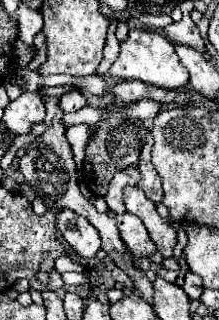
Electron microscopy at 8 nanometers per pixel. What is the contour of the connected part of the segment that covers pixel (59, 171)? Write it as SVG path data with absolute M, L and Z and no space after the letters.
M42 86L37 89L37 92L44 100L46 107L44 122L48 124L48 128L46 128L44 134L40 134L34 142L30 142L30 144L26 146L24 156L20 156L20 160L18 160L18 170L22 172L26 184L28 184L28 186L36 192L36 196L46 204L48 210L52 210L54 214L58 214L62 208L70 208L70 210L74 210L76 214L84 216L92 226L96 226L98 232L100 232L102 248L106 250L106 254L116 262L116 266L120 266L120 268L126 266L126 268L130 270L128 276L132 278L136 292L138 292L146 302L152 304L152 282L146 278L144 272L140 272L140 270L136 270L136 268L132 266L132 256L126 254L126 244L122 242L122 238L120 238L120 234L118 234L118 228L116 228L114 218L110 218L106 212L98 212L98 210L82 196L82 192L80 192L80 188L78 188L76 164L74 164L74 158L72 158L72 148L70 148L70 144L68 144L68 140L66 140L66 134L64 134L66 128L64 128L62 122L60 122L64 112L58 108L58 97L50 98L50 96L46 96L46 94L42 92Z

